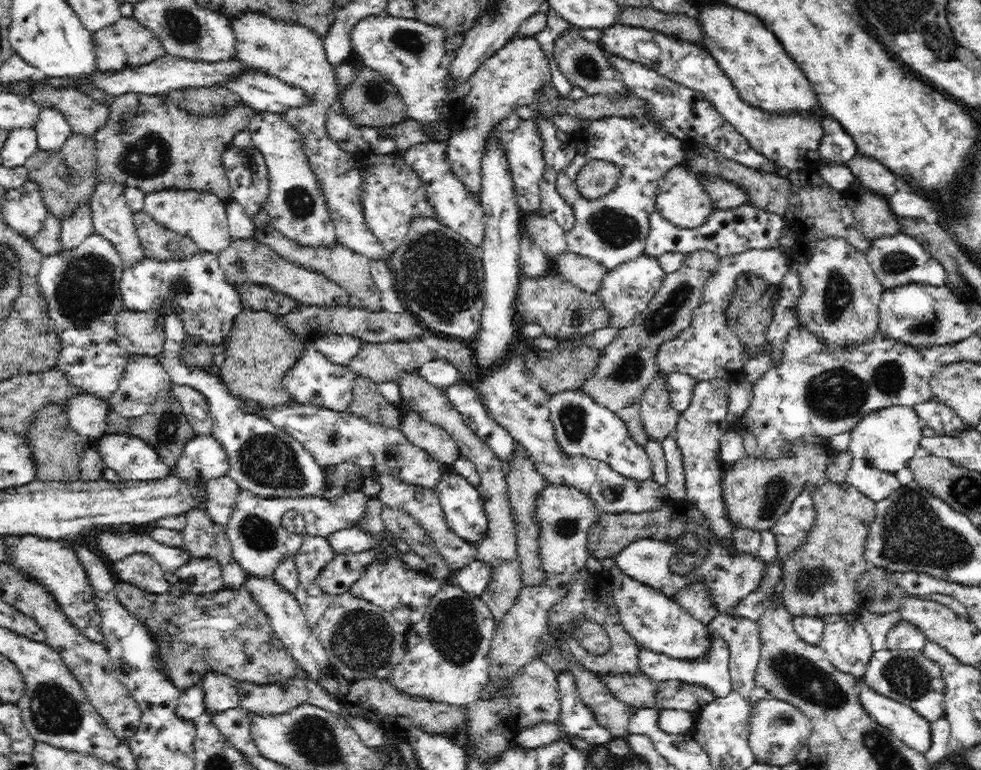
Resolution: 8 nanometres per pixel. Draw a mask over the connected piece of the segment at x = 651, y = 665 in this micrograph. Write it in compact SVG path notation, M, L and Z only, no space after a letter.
M710 632L712 637L712 647L710 654L703 659L675 659L652 651L652 649L640 649L638 653L639 667L642 673L650 677L653 681L675 680L707 688L718 698L724 698L732 692L732 681L730 676L730 655L728 644L724 640L716 638Z

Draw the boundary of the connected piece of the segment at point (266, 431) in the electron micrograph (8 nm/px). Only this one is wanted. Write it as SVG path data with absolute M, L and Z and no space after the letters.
M164 314L163 368L170 376L171 383L190 386L207 399L210 417L213 421L211 435L224 449L229 469L227 475L233 478L243 490L263 498L300 499L320 497L331 490L334 482L326 468L315 461L315 457L300 441L278 429L268 420L242 410L242 406L223 380L217 379L200 368L188 367L180 361L180 349L188 337L181 320L176 315Z

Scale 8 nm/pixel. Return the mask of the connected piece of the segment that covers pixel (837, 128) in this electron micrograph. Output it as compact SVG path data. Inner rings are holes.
M822 116L824 136L820 140L819 156L816 158L819 164L847 164L858 153L854 137L842 127L838 119L830 116Z

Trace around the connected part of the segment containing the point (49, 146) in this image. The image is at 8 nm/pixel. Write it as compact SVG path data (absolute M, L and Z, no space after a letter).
M41 107L38 122L34 125L39 148L44 151L59 149L73 134L70 123L62 113L50 107Z

